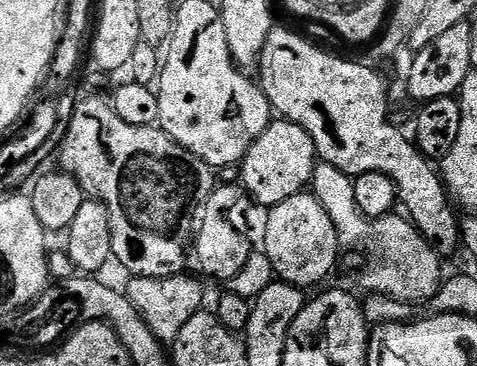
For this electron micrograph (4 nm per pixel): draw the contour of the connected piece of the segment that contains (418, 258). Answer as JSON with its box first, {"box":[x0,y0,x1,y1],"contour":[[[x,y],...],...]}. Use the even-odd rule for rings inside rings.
{"box":[310,163,442,303],"contour":[[[320,163],[317,164],[312,176],[310,192],[312,196],[318,199],[318,203],[322,203],[322,207],[326,207],[326,215],[330,215],[330,223],[334,223],[341,246],[345,250],[365,249],[372,256],[368,261],[368,266],[364,269],[364,274],[360,277],[361,283],[366,287],[365,290],[368,293],[385,293],[394,299],[409,303],[427,302],[428,298],[440,290],[442,284],[442,276],[440,277],[441,258],[437,257],[435,249],[425,238],[421,237],[416,226],[408,220],[407,216],[389,215],[375,219],[364,217],[362,211],[358,211],[358,203],[354,203],[352,182],[353,178],[347,177],[342,171],[338,171],[338,167]]]}

